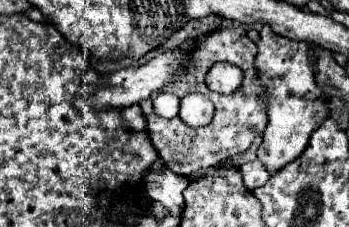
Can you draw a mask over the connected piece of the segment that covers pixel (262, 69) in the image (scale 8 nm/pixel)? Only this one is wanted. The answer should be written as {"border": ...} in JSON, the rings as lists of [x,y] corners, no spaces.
{"border":[[[263,26],[259,32],[255,70],[259,84],[265,88],[267,102],[267,128],[257,150],[257,158],[269,174],[277,174],[281,166],[287,166],[293,158],[301,156],[309,142],[309,134],[323,122],[323,118],[329,118],[329,106],[325,102],[327,94],[315,80],[317,68],[311,46],[279,36],[271,30],[271,26]]]}

